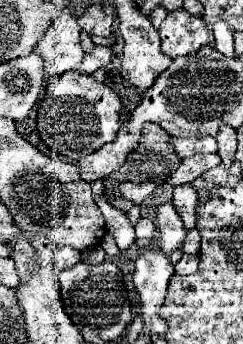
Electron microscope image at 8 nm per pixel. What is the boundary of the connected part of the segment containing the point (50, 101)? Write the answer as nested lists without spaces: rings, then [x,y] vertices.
[[[69,70],[49,82],[39,106],[37,130],[41,140],[53,152],[69,158],[69,162],[77,162],[115,140],[115,134],[121,128],[119,110],[121,100],[107,84],[97,84],[91,76],[81,74],[79,70]]]

